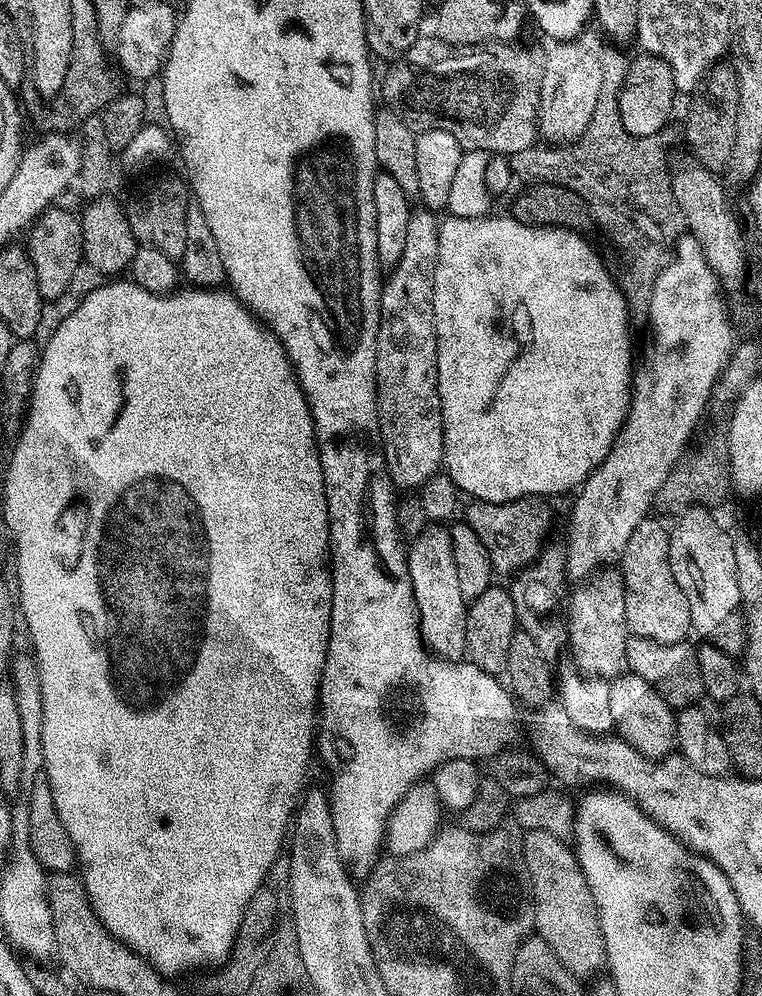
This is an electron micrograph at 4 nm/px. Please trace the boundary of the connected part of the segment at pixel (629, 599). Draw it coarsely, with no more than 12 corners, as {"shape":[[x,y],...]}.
{"shape":[[638,522],[618,561],[629,633],[692,632],[670,570],[669,529]]}

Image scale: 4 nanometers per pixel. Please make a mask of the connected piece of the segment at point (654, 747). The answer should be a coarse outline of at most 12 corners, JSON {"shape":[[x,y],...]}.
{"shape":[[646,678],[610,683],[615,735],[651,760],[677,747],[677,713]]}

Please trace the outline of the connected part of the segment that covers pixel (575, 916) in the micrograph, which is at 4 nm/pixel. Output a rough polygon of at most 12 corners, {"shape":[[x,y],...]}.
{"shape":[[524,832],[535,931],[577,978],[608,955],[563,839]]}

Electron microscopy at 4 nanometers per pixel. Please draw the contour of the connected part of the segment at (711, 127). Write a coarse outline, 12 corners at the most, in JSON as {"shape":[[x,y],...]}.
{"shape":[[709,70],[691,100],[691,159],[715,174],[734,154],[738,78]]}

